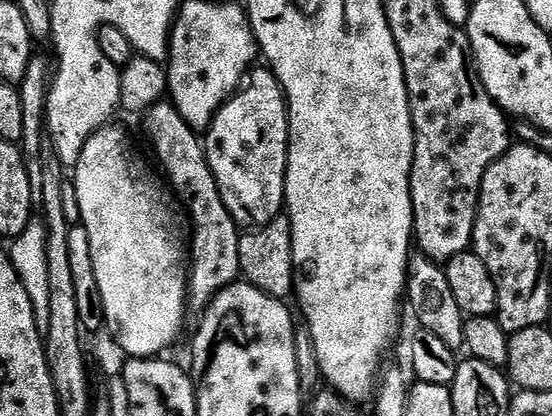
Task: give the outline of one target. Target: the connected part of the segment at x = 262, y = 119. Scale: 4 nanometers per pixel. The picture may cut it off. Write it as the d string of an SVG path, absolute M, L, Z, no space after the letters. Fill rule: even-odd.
M266 66L248 68L247 73L239 80L237 91L219 107L215 121L205 133L207 165L217 182L217 190L221 194L221 202L225 202L225 210L229 210L240 229L250 230L265 226L284 211L290 137L287 96L279 85L279 79Z

